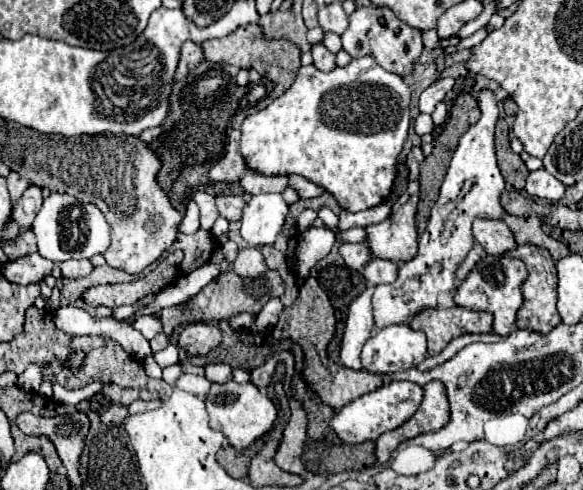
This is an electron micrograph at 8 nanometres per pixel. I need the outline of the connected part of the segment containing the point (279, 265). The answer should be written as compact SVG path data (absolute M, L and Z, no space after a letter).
M323 192L317 198L309 198L309 200L299 200L295 204L289 206L289 214L287 220L277 236L277 240L269 246L263 246L261 252L265 256L265 262L269 268L277 270L285 282L285 294L281 296L281 302L285 306L291 306L299 294L297 290L297 282L295 282L295 246L297 246L297 238L299 238L299 230L297 230L297 218L305 208L313 208L319 210L321 206L329 206L335 214L341 212L341 206L337 204L337 200L329 194Z

